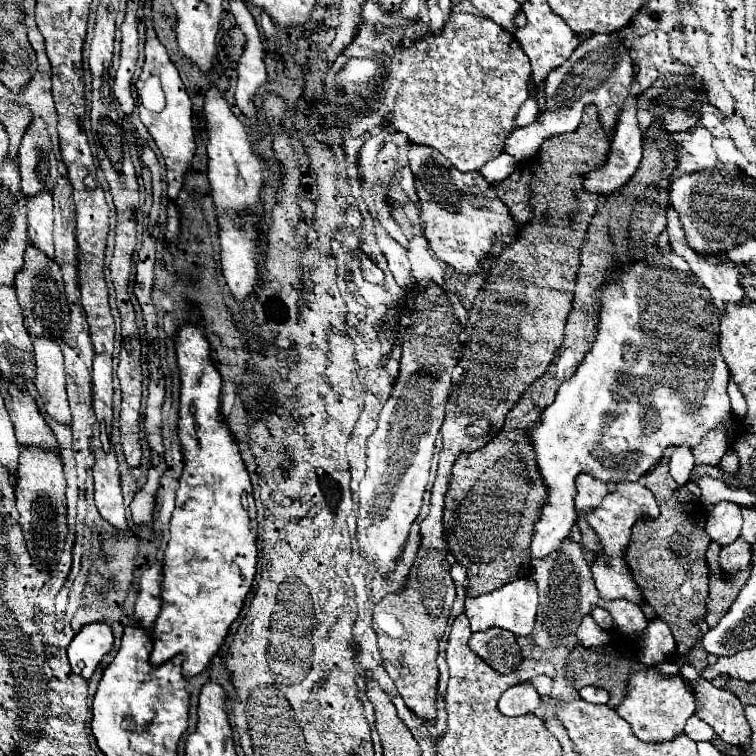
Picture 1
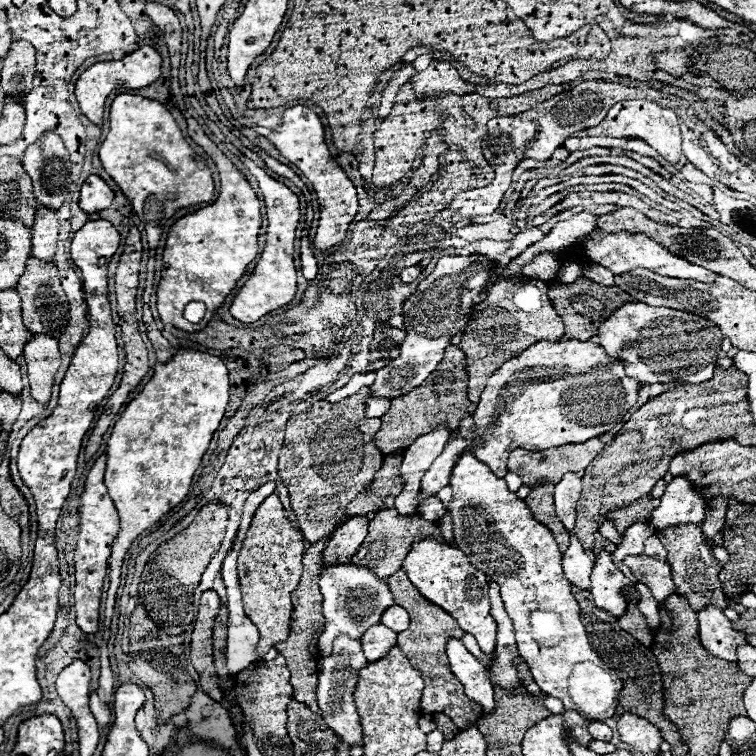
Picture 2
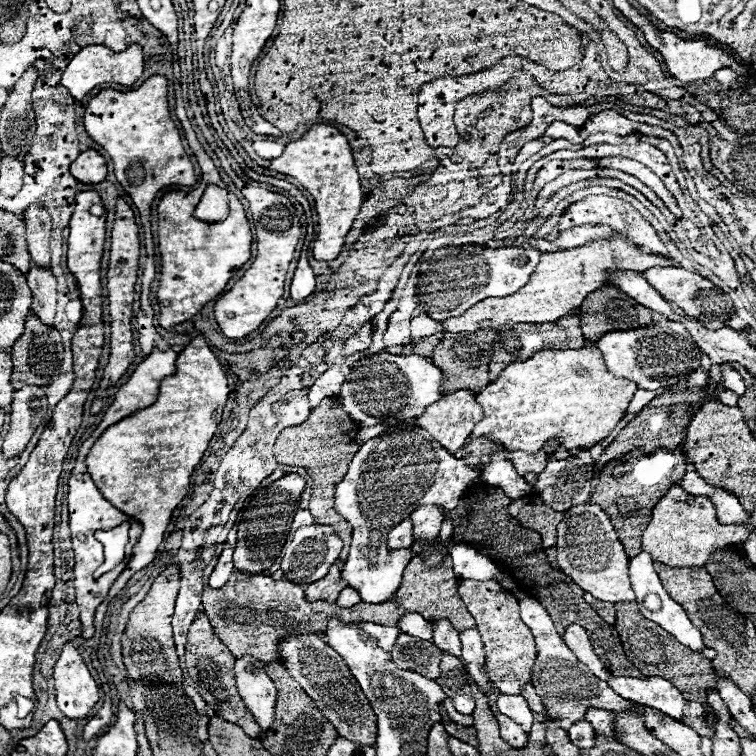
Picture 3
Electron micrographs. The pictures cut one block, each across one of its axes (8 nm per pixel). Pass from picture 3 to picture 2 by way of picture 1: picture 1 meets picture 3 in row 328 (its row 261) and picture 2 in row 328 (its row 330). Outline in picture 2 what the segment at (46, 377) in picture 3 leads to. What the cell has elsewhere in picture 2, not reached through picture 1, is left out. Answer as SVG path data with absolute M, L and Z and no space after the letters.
M30 256L30 260L26 262L26 272L20 276L18 284L16 284L18 294L22 296L22 318L26 328L32 334L52 334L58 336L60 330L64 330L70 322L70 314L68 314L68 298L60 286L60 276L58 276L58 268L54 262L46 264L46 260L38 260L36 256Z

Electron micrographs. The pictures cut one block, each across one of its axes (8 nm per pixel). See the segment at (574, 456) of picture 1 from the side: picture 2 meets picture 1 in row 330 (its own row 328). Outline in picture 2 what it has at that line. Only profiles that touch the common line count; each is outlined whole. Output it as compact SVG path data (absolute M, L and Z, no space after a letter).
M626 302L608 320L600 324L596 342L604 346L608 356L628 364L628 376L642 384L652 384L652 382L682 384L682 382L706 382L712 378L712 372L717 365L718 352L720 352L722 332L714 322L690 312L648 306L642 302Z

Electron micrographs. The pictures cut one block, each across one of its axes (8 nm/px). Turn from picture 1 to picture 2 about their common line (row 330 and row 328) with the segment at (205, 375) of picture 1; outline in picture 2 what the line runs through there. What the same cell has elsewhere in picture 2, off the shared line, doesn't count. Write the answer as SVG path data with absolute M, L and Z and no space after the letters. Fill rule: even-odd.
M186 114L190 138L204 148L204 152L216 162L222 190L214 204L196 210L180 218L168 232L164 248L164 270L158 284L158 314L164 324L186 332L200 332L208 326L212 314L222 306L224 298L236 286L246 272L246 266L258 254L258 230L260 230L260 200L250 188L242 172L230 162L230 158L206 136L200 124ZM190 302L204 302L206 316L200 324L190 324L182 314Z

